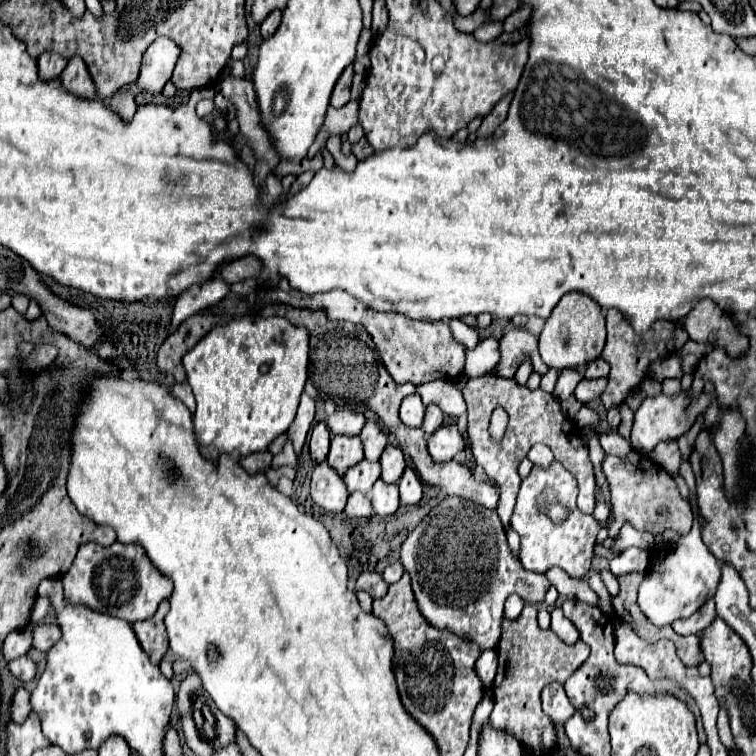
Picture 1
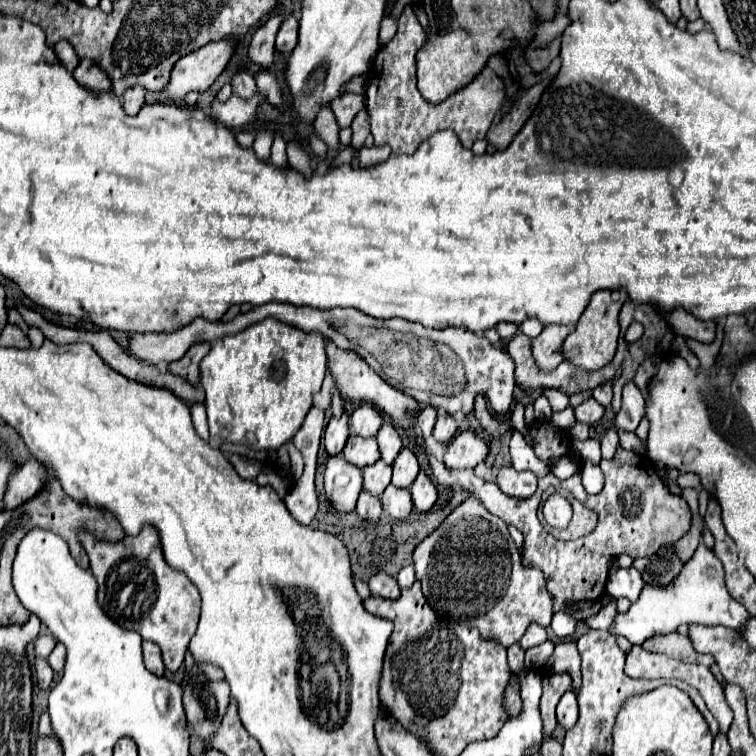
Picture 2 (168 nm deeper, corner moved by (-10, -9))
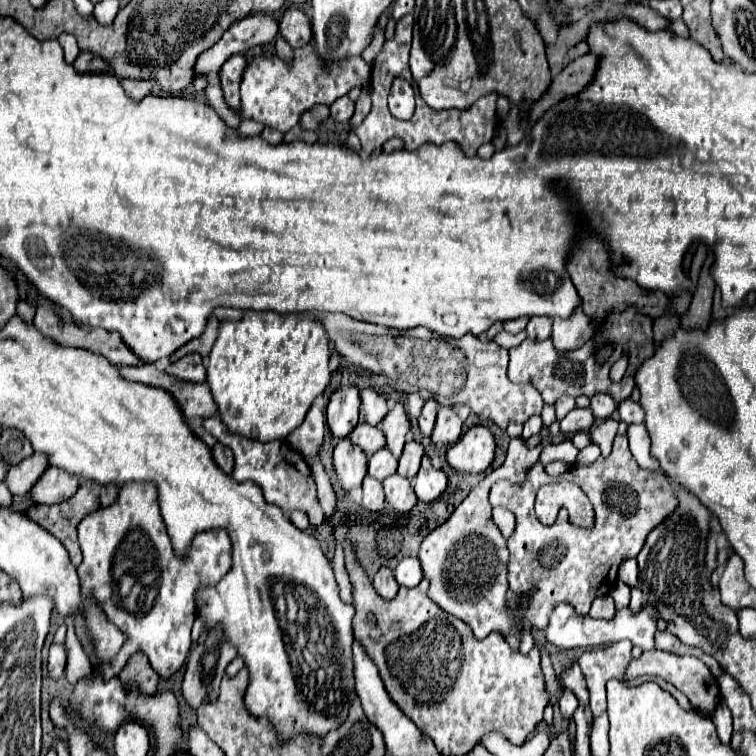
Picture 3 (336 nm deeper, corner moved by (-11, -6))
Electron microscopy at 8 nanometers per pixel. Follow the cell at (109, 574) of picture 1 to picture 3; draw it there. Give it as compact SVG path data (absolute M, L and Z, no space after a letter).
M130 481L120 487L116 505L108 505L108 509L84 517L78 525L78 539L84 555L78 567L84 597L74 627L88 659L92 657L92 641L88 641L88 633L84 633L84 605L88 599L94 599L108 621L128 637L120 653L108 661L108 665L100 665L102 677L116 677L128 663L128 657L140 651L148 653L148 663L152 663L160 679L174 675L184 665L192 645L190 631L196 619L196 591L216 585L232 565L232 541L228 531L208 529L198 533L188 553L178 557L166 533L164 519L160 517L156 485Z

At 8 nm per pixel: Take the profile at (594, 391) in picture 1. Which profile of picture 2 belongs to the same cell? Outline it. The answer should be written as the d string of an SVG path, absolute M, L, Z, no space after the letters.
M593 398L585 400L583 404L579 404L579 406L575 408L575 418L577 418L579 422L589 424L589 426L597 424L597 422L603 418L603 414L605 414L605 408L603 408L599 402L595 402Z

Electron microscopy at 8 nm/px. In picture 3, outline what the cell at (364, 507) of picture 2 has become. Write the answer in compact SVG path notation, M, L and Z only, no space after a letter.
M366 477L364 479L364 497L362 497L362 507L368 511L382 511L384 507L384 491L382 491L382 483Z

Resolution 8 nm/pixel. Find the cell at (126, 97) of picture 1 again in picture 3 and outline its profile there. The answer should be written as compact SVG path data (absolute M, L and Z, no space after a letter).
M124 79L122 87L126 91L126 95L130 95L132 99L140 101L142 97L146 97L152 91L152 81L132 81L132 79Z

